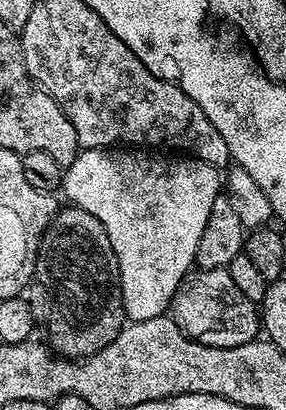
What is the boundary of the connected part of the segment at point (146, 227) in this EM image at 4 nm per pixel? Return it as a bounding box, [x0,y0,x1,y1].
[60,148,223,322]

